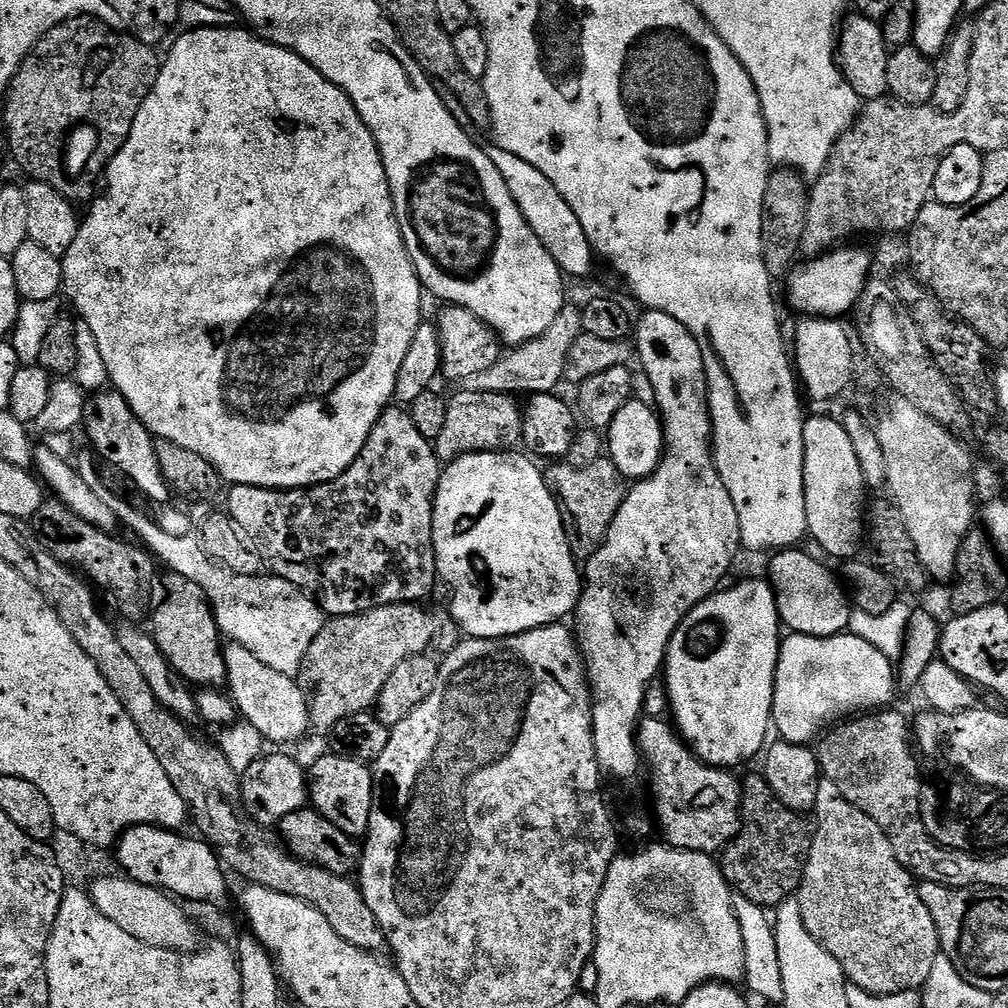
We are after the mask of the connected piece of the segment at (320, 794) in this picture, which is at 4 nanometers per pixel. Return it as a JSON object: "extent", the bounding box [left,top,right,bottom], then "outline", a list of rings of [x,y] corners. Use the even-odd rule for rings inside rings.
{"extent":[308,754,376,838],"outline":[[[327,754],[310,764],[308,794],[311,807],[315,808],[326,822],[334,822],[342,834],[357,838],[367,837],[372,814],[372,803],[376,800],[376,778],[373,769],[367,764],[351,760],[345,756]]]}

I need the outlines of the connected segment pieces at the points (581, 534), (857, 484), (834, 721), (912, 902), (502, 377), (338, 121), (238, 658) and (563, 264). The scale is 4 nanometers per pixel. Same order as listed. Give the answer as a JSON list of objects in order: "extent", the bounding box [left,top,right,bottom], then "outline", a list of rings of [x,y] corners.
[{"extent":[546,458,626,562],"outline":[[[601,458],[594,466],[587,468],[575,468],[567,462],[556,462],[551,467],[547,469],[546,479],[562,505],[564,527],[568,529],[572,542],[572,554],[577,561],[587,562],[604,544],[618,510],[623,506],[626,495],[624,475],[608,458]]]},{"extent":[804,415,866,562],"outline":[[[809,415],[804,422],[804,485],[806,486],[806,512],[808,514],[808,530],[811,539],[820,543],[824,552],[837,556],[840,562],[847,562],[857,555],[856,552],[866,540],[866,508],[864,512],[864,492],[866,485],[862,466],[858,466],[858,454],[854,454],[854,446],[850,442],[850,434],[846,434],[843,423],[839,419],[831,420],[828,416]]]},{"extent":[772,634,898,745],"outline":[[[851,634],[834,637],[785,635],[779,666],[776,668],[776,701],[772,707],[775,731],[780,731],[779,739],[785,744],[811,745],[821,733],[839,725],[845,718],[887,709],[891,705],[888,703],[896,696],[896,688],[898,689],[898,676],[893,661],[874,650],[874,646],[862,638]]]},{"extent":[798,779,942,996],"outline":[[[821,779],[815,816],[820,829],[815,829],[798,893],[806,930],[837,959],[855,987],[875,996],[923,989],[942,949],[936,923],[930,910],[926,910],[926,902],[922,902],[917,881],[894,854],[894,846],[882,826],[842,796],[833,780]]]},{"extent":[466,306,582,394],"outline":[[[566,306],[558,314],[543,336],[534,338],[529,344],[513,347],[512,352],[501,357],[495,364],[482,374],[466,381],[467,387],[473,392],[506,392],[509,394],[535,394],[555,389],[556,383],[564,380],[564,364],[568,359],[568,351],[582,335],[582,312],[579,307]]]},{"extent":[63,27,426,490],"outline":[[[199,27],[192,31],[185,31],[184,36],[176,40],[172,53],[161,63],[160,73],[152,92],[145,98],[143,106],[138,110],[128,135],[128,141],[119,152],[115,153],[106,164],[106,181],[108,180],[108,196],[104,196],[91,205],[92,213],[83,217],[78,238],[74,238],[74,246],[64,257],[63,295],[72,299],[76,307],[75,315],[90,330],[94,330],[94,338],[98,341],[98,350],[102,359],[106,361],[106,370],[111,387],[120,393],[122,398],[134,410],[148,431],[156,440],[174,442],[177,446],[186,446],[186,450],[194,450],[194,454],[202,454],[218,470],[221,481],[229,485],[245,484],[259,488],[275,488],[277,490],[291,490],[294,488],[310,488],[318,484],[326,484],[330,480],[337,480],[350,465],[359,458],[364,449],[368,435],[380,420],[385,408],[393,403],[396,395],[396,383],[400,381],[400,372],[404,369],[406,358],[410,354],[410,346],[416,340],[416,335],[422,323],[420,311],[424,308],[426,289],[420,283],[420,275],[416,272],[414,262],[406,248],[404,235],[400,232],[400,222],[396,218],[396,207],[392,201],[392,191],[386,178],[386,170],[382,162],[382,154],[372,131],[362,122],[360,112],[352,104],[351,98],[346,95],[334,82],[327,80],[310,62],[306,62],[298,54],[288,48],[280,48],[269,40],[261,38],[255,31],[247,27]]]},{"extent":[224,642,310,745],"outline":[[[233,642],[225,647],[224,657],[228,671],[226,688],[237,713],[254,726],[269,745],[292,744],[310,732],[308,698],[293,677],[276,673],[253,653]]]},{"extent":[506,164,594,277],"outline":[[[525,164],[522,171],[524,176],[506,175],[506,186],[510,186],[510,194],[518,202],[518,210],[522,210],[530,230],[534,230],[538,242],[546,246],[565,277],[590,275],[594,249],[582,230],[582,222],[578,222],[578,214],[574,214],[566,198],[558,194],[558,186],[554,186],[554,182],[550,182],[550,178],[542,174],[542,170]]]}]

